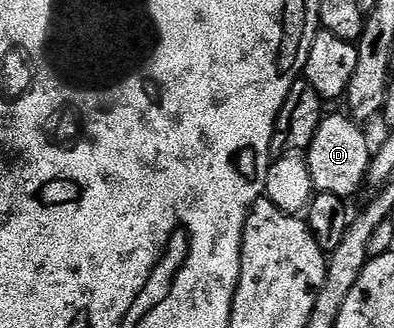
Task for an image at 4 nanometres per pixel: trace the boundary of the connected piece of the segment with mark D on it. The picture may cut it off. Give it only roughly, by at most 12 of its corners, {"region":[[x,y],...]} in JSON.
{"region":[[323,116],[304,157],[317,192],[350,199],[372,144],[349,116]]}

